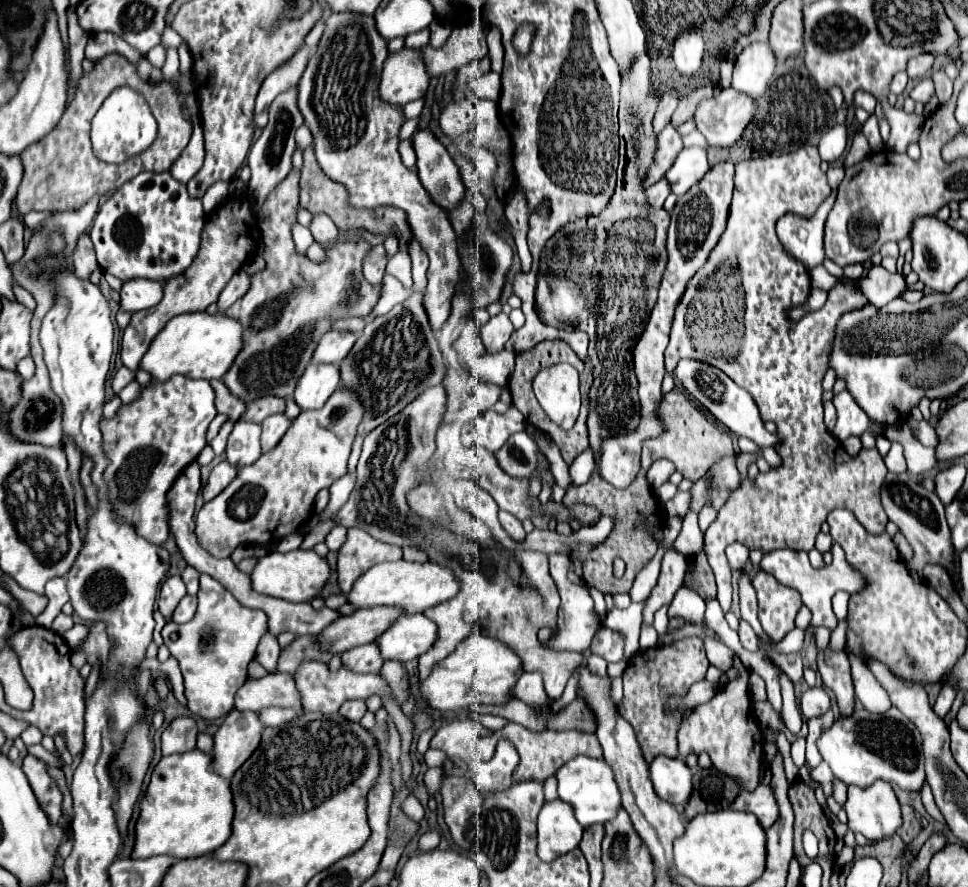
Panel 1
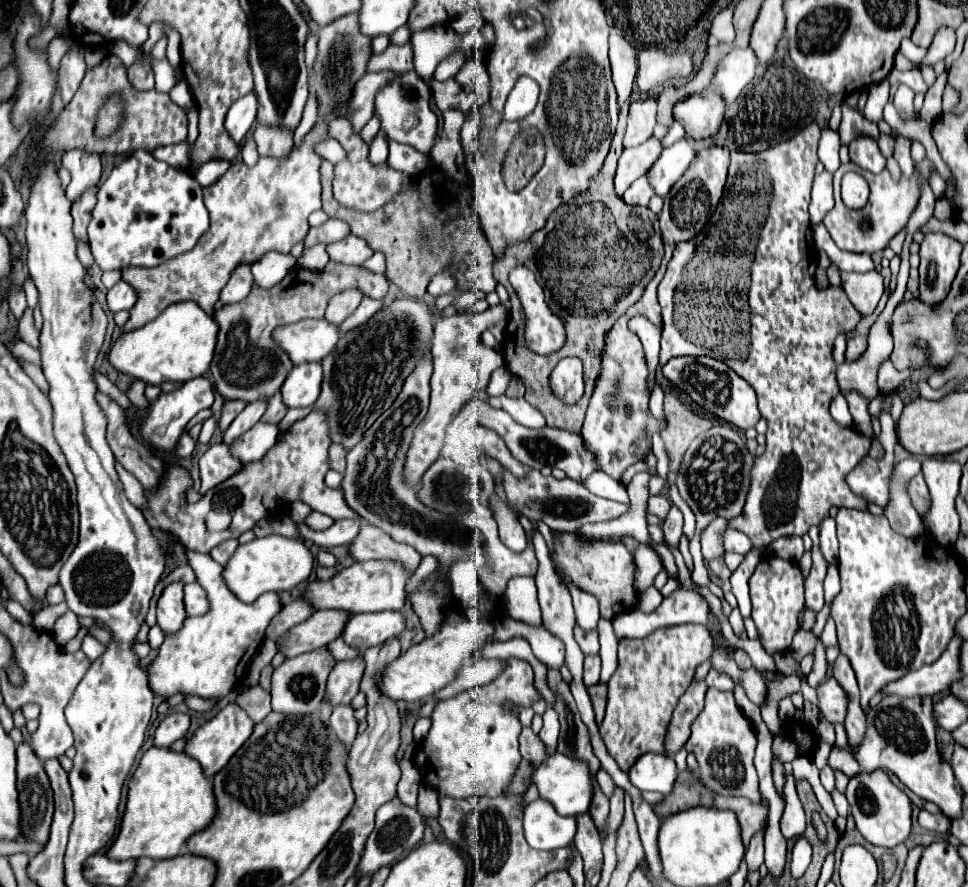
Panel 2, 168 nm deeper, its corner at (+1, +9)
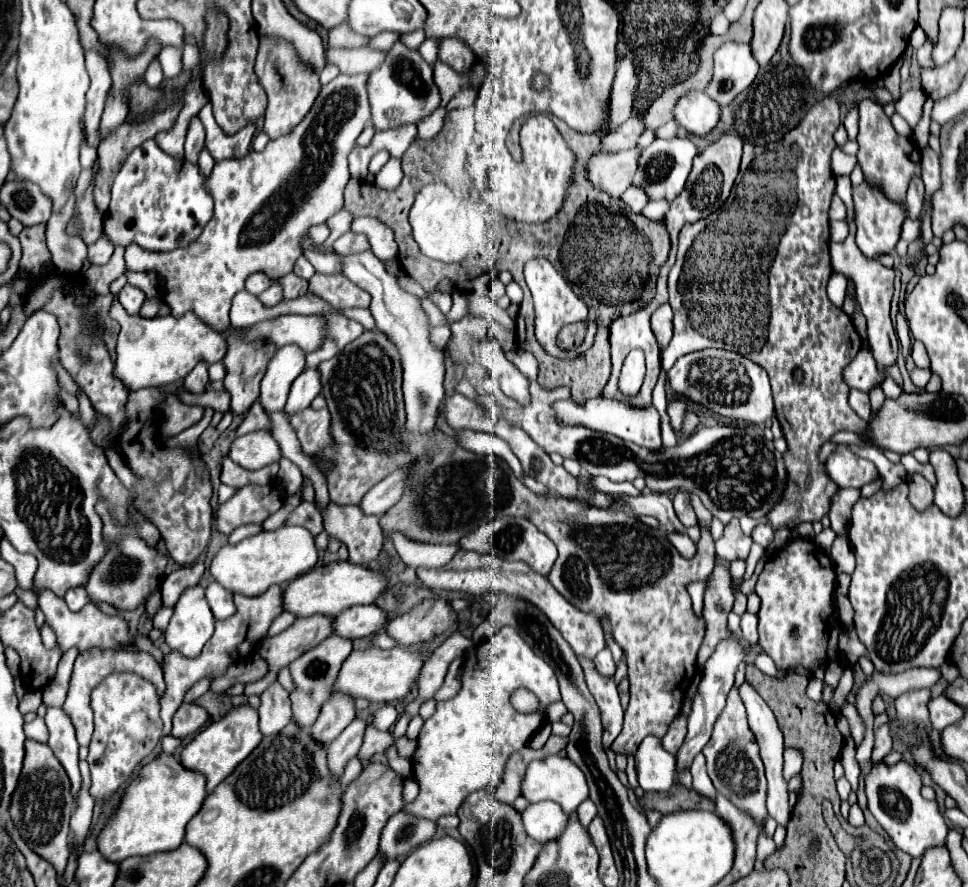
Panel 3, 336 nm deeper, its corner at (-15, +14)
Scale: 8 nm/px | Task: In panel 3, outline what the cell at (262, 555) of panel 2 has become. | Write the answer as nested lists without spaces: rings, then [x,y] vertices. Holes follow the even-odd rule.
[[[284,526],[272,532],[262,530],[256,536],[240,540],[238,544],[224,544],[212,558],[210,574],[232,594],[258,596],[272,584],[286,584],[288,580],[302,576],[316,564],[316,560],[318,550],[314,546],[314,536],[302,526]]]

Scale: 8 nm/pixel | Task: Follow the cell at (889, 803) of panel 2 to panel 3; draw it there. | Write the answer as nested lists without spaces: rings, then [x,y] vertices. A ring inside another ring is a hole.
[[[908,762],[898,764],[880,764],[874,766],[870,776],[866,778],[866,796],[868,796],[868,810],[878,820],[878,824],[888,832],[894,846],[912,858],[920,858],[926,848],[944,846],[948,824],[944,814],[940,812],[938,802],[926,800],[920,794],[922,790],[922,776],[918,770]]]

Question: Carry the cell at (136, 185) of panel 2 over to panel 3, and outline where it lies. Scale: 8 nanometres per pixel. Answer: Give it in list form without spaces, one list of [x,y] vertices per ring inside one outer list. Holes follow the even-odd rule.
[[[146,140],[132,150],[114,180],[104,232],[116,246],[134,242],[146,250],[168,252],[196,240],[210,218],[212,198],[204,188],[204,178],[200,176],[198,166],[192,166],[186,160],[174,160],[156,148],[154,140]]]

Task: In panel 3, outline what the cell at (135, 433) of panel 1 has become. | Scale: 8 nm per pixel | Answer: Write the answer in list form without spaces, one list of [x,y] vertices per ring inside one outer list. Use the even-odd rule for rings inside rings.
[[[204,362],[196,364],[196,368],[186,376],[184,384],[190,392],[204,392],[204,388],[208,384],[208,364],[204,364]]]

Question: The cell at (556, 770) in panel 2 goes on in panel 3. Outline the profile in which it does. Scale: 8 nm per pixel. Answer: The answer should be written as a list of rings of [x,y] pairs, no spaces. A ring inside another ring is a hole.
[[[552,754],[552,756],[546,756],[544,760],[534,760],[528,764],[526,776],[520,786],[520,796],[524,796],[530,804],[540,802],[540,800],[552,800],[560,804],[562,812],[570,814],[578,808],[582,800],[588,798],[588,784],[586,784],[582,770],[568,756],[562,758],[558,754]]]

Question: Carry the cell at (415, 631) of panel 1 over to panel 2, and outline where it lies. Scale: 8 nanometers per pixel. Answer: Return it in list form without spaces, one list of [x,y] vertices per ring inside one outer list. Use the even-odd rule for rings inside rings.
[[[398,611],[384,613],[358,613],[352,615],[344,627],[342,639],[364,653],[364,649],[382,645],[392,637],[400,637],[406,629],[406,617]]]

